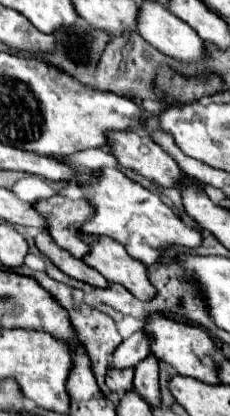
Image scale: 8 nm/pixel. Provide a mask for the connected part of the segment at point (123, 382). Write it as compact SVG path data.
M108 364L108 370L106 370L106 384L110 390L118 392L118 394L124 394L126 390L132 390L132 378L134 378L134 368L126 368L126 370L110 370L110 364Z

